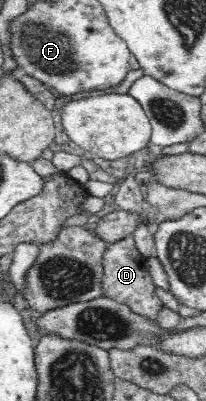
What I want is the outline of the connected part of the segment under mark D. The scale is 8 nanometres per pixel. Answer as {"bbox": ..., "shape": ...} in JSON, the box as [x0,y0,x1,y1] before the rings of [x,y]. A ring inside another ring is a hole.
{"bbox":[101,235,163,320],"shape":[[[132,235],[108,246],[103,255],[103,266],[104,275],[101,282],[104,296],[117,300],[118,303],[130,305],[134,312],[146,316],[146,318],[157,320],[157,315],[163,308],[163,304],[154,291],[155,283],[148,271],[146,258],[134,246]]]}

